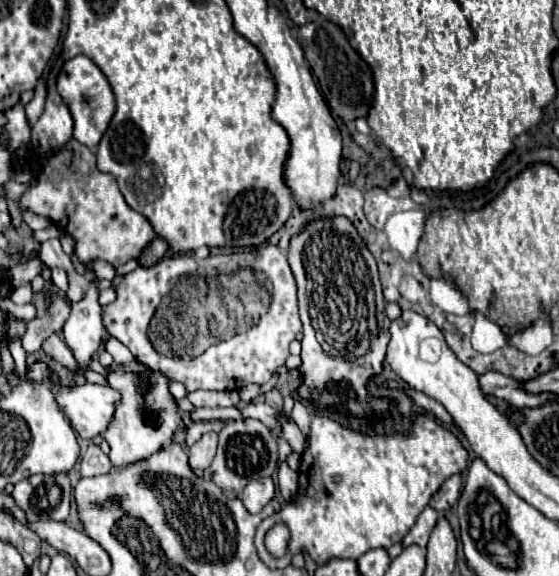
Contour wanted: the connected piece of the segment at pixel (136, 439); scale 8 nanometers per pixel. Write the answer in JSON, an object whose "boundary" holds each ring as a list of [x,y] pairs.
{"boundary":[[[117,363],[107,367],[105,379],[107,379],[109,387],[113,387],[115,391],[121,393],[121,401],[115,407],[113,419],[107,425],[107,431],[103,433],[105,441],[111,445],[111,453],[109,453],[111,463],[115,467],[123,467],[133,461],[141,461],[141,459],[153,455],[163,445],[167,445],[171,441],[173,433],[177,431],[177,427],[181,425],[181,409],[179,409],[175,397],[169,393],[171,379],[165,373],[157,371],[155,381],[153,381],[153,377],[149,377],[149,381],[147,381],[145,375],[125,371]]]}

